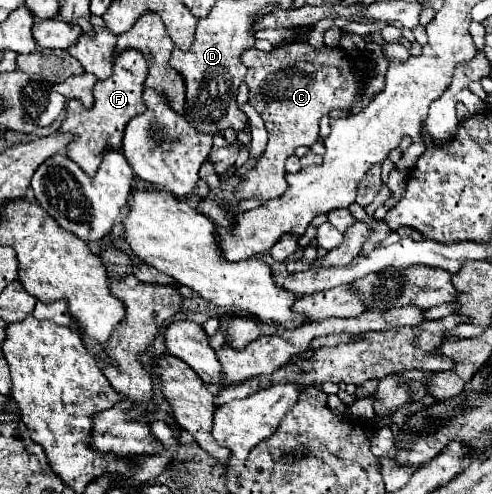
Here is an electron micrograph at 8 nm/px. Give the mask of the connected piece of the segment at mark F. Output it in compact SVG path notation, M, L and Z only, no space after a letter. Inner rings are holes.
M124 50L112 66L112 76L104 82L96 82L94 86L94 106L84 110L84 106L76 100L68 100L66 118L60 126L60 132L72 134L72 142L66 146L66 156L74 160L88 176L94 176L102 154L108 150L122 150L122 136L126 124L146 110L142 100L144 80L148 74L148 66L144 56L138 50Z

